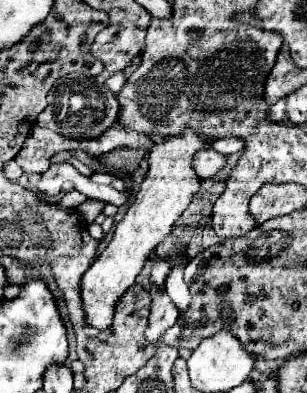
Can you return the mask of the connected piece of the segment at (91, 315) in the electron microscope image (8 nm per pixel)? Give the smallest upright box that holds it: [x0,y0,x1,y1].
[80,128,210,330]

